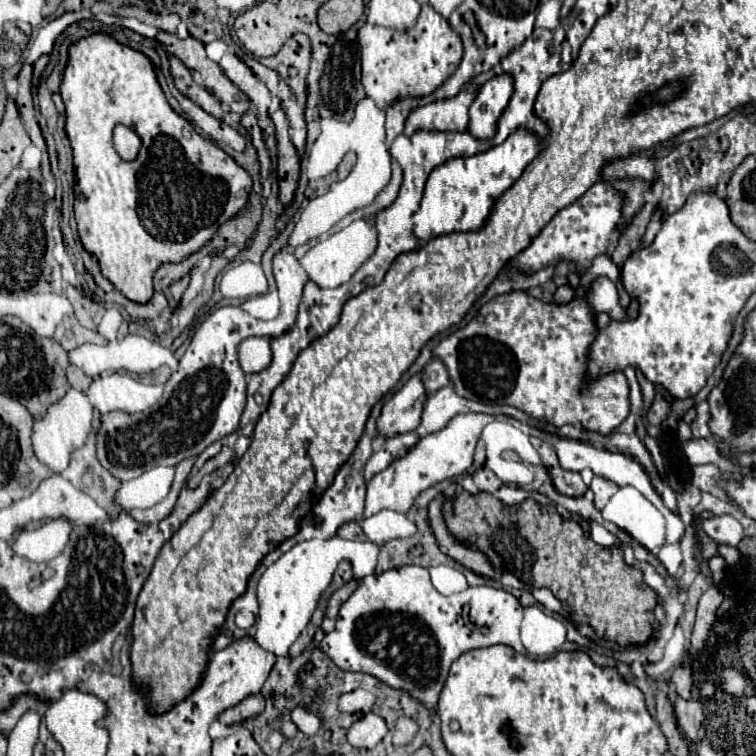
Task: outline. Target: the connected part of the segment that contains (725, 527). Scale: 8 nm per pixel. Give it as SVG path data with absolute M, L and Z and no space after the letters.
M731 514L711 516L711 518L707 518L707 520L701 522L701 528L715 542L729 544L729 546L737 546L739 540L743 538L743 526Z

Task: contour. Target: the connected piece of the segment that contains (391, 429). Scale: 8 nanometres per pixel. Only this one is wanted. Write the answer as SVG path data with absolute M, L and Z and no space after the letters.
M419 376L409 378L381 408L377 418L377 434L383 438L393 438L397 434L413 432L417 422L421 422L421 406L427 392Z

